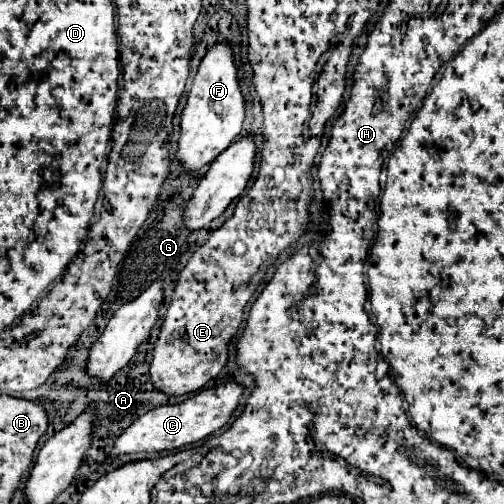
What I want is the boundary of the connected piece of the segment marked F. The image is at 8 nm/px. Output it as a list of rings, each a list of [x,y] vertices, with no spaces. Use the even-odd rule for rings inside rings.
[[[217,41],[203,57],[193,87],[187,97],[187,105],[181,113],[181,137],[177,159],[187,171],[197,171],[199,167],[215,161],[215,157],[225,151],[235,137],[241,133],[245,119],[245,95],[239,87],[239,69],[235,65],[233,49],[229,41]]]

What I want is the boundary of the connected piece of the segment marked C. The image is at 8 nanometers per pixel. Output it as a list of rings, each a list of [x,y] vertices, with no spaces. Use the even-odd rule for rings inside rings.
[[[229,381],[229,383],[221,383],[209,389],[201,389],[199,393],[195,393],[193,397],[175,403],[175,405],[161,405],[157,409],[151,409],[149,413],[141,415],[139,419],[135,419],[115,441],[115,447],[111,451],[111,455],[123,455],[123,453],[141,453],[141,451],[171,451],[171,449],[179,449],[183,445],[189,443],[197,443],[209,435],[213,435],[215,431],[219,431],[223,425],[229,423],[231,415],[235,413],[235,409],[239,407],[239,401],[245,393],[243,383],[237,381]]]

